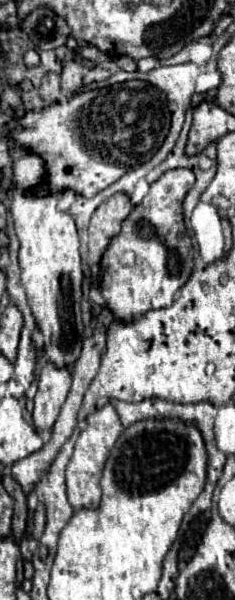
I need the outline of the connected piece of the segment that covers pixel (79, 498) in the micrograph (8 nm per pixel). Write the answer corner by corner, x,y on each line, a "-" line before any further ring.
109,403
103,405
101,409
97,409
95,413
87,415
87,429
81,431
81,435
75,443
73,457
67,465
67,497
75,509
97,507
97,503
101,499
101,485
99,485
101,471
103,471
103,465
109,457
109,451
113,449
121,431
123,431
123,425
119,421
119,415
117,415
115,407

